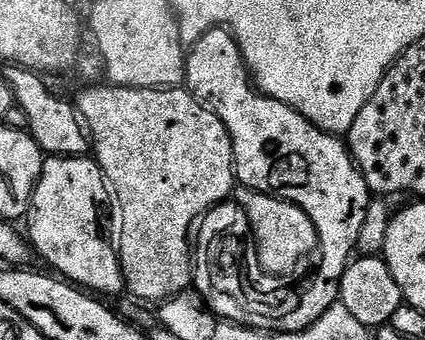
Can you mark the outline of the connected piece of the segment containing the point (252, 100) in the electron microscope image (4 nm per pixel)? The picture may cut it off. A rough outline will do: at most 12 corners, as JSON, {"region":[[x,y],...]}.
{"region":[[211,29],[185,78],[243,188],[293,201],[324,262],[303,316],[338,301],[370,194],[343,140],[256,88]]}

